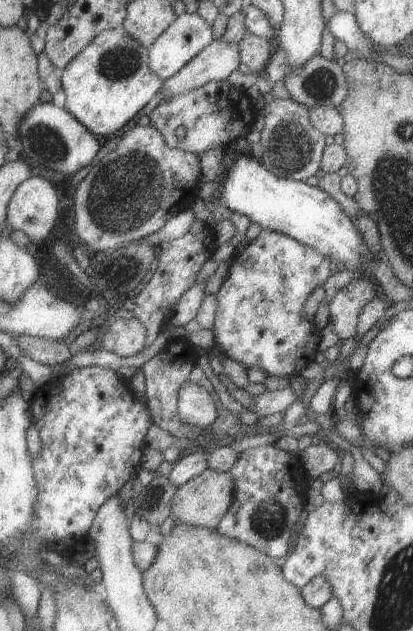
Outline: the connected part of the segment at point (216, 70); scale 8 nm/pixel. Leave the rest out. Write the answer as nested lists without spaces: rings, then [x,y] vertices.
[[[214,38],[174,75],[161,83],[163,98],[186,93],[210,80],[226,80],[238,67],[237,44]]]

